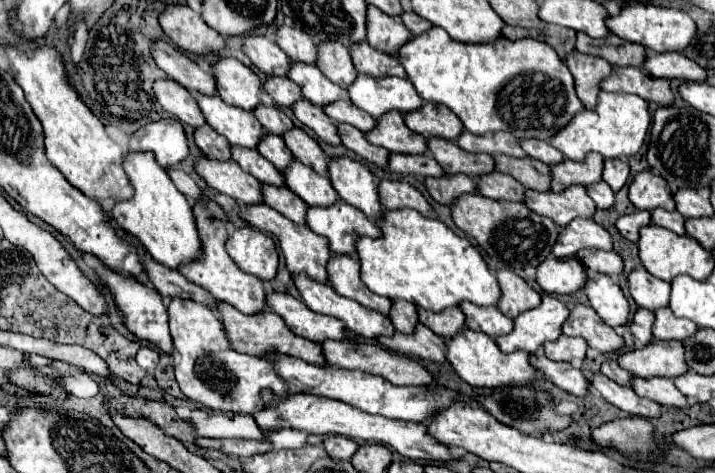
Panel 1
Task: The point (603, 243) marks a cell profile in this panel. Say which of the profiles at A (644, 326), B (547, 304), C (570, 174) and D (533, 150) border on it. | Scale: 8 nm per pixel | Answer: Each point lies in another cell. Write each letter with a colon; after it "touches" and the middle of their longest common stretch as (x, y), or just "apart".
A: apart
B: apart
C: apart
D: apart

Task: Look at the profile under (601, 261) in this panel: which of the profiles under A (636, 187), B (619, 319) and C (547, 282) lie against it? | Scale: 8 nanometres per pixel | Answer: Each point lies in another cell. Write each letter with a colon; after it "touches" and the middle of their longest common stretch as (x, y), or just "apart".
A: apart
B: touches (603, 273)
C: touches (582, 263)

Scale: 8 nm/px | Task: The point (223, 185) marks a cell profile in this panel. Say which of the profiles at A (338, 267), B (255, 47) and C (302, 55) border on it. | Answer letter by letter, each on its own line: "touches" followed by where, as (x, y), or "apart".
A: apart
B: apart
C: apart

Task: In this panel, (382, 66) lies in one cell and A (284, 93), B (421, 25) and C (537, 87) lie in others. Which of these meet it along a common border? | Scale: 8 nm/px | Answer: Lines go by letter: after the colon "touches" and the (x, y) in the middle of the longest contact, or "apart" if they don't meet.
A: apart
B: apart
C: touches (403, 67)

